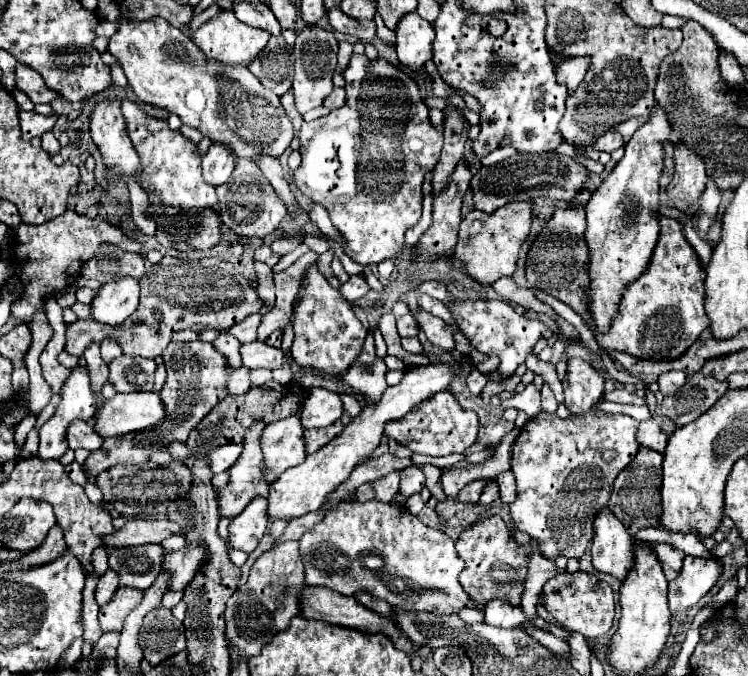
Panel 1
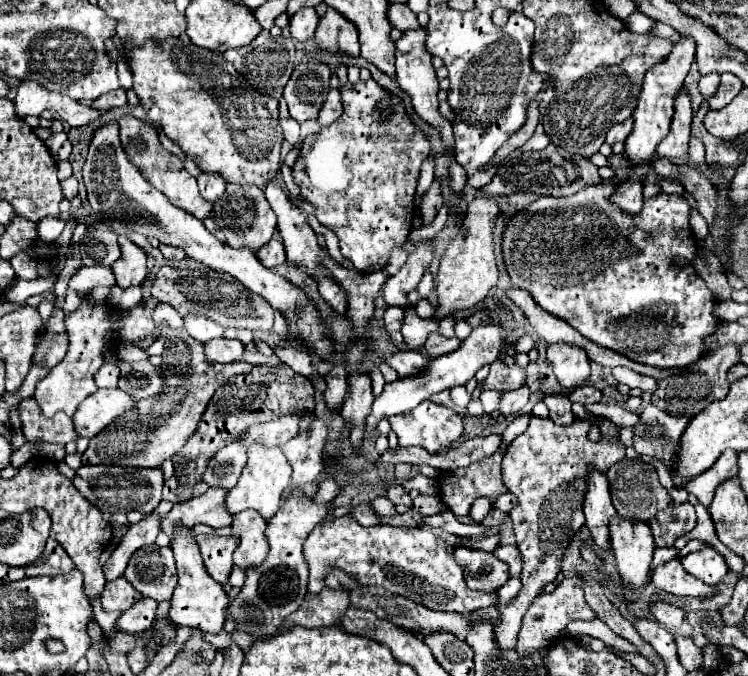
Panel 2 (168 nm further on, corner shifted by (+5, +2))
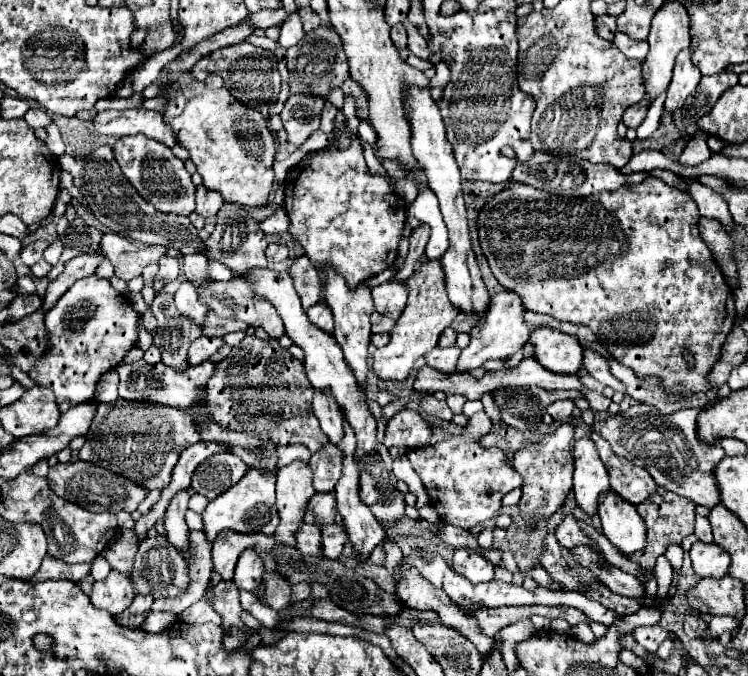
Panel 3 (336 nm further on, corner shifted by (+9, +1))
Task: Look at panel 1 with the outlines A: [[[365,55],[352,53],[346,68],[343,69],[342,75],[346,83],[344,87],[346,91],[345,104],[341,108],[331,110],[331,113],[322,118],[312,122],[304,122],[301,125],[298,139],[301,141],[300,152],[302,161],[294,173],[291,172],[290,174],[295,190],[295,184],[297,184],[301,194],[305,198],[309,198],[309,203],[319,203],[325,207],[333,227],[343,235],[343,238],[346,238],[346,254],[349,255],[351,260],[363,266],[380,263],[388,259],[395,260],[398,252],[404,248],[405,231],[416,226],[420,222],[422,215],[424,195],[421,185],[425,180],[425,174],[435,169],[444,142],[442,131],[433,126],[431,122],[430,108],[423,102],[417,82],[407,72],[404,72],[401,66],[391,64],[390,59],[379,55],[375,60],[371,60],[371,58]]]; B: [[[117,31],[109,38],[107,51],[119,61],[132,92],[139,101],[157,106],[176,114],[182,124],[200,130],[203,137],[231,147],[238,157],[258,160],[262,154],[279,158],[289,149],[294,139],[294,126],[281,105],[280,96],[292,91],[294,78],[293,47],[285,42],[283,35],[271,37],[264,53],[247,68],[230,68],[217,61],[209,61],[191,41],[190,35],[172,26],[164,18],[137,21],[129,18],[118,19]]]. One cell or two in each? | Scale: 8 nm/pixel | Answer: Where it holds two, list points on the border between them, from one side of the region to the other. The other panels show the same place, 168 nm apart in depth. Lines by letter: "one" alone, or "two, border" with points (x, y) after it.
A: one
B: two, border (246, 68), (266, 89), (273, 91), (279, 97)

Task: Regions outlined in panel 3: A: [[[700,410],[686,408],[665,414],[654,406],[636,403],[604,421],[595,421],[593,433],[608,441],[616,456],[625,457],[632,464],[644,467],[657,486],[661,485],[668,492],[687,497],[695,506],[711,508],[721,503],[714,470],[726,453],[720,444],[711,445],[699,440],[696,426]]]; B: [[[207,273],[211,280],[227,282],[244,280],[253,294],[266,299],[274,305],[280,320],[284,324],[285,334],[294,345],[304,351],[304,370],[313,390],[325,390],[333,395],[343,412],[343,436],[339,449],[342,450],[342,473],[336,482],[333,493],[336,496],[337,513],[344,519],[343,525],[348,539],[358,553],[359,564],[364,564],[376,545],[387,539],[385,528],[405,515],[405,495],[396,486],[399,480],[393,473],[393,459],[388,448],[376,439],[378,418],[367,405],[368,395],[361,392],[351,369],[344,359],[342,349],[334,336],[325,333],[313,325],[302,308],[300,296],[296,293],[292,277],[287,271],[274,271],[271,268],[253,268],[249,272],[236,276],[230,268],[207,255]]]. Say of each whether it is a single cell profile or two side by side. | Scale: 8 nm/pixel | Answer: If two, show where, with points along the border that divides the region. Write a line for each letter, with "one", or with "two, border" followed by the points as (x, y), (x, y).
A: one
B: two, border (344, 418), (356, 440), (353, 459), (359, 470), (360, 499), (384, 528)

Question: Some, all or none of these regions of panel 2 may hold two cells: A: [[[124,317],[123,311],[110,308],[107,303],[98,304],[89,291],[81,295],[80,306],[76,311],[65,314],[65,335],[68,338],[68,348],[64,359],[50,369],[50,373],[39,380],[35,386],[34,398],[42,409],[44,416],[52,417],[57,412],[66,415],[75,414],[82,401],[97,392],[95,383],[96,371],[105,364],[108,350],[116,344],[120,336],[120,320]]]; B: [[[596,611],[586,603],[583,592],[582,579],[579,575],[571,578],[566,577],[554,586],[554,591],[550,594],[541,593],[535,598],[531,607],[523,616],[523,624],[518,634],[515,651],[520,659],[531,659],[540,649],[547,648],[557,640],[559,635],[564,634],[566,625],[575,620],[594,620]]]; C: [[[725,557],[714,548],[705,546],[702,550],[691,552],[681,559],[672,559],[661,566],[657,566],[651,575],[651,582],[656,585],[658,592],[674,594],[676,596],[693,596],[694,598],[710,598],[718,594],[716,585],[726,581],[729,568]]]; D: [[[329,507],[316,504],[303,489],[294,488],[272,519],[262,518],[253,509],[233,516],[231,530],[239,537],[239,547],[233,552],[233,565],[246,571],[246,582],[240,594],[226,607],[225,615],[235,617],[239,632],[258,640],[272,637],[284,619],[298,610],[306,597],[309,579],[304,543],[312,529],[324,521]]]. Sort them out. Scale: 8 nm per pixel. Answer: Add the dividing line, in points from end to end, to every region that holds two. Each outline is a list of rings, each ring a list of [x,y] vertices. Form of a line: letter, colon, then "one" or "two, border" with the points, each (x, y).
A: one
B: one
C: two, border (681, 559), (681, 565), (690, 573), (706, 583), (715, 585)
D: two, border (267, 519), (264, 531), (268, 545), (267, 555), (258, 566), (251, 567), (246, 571)

